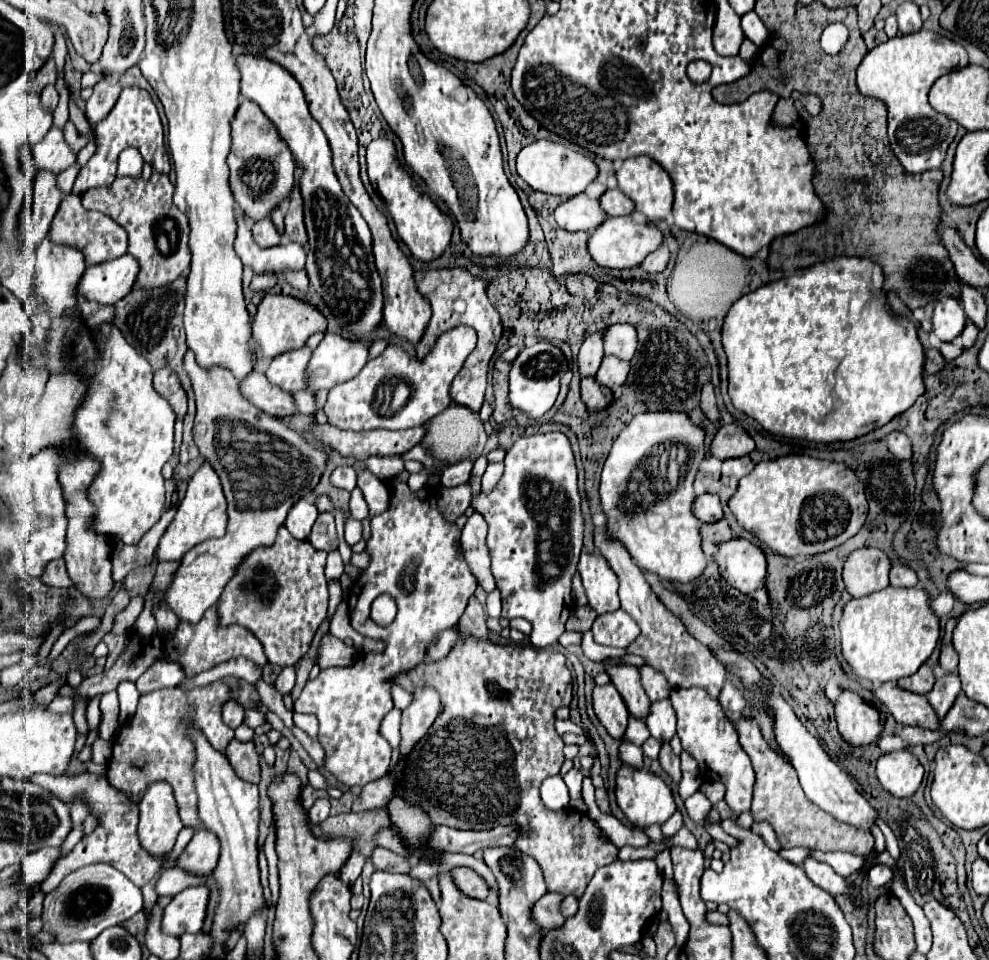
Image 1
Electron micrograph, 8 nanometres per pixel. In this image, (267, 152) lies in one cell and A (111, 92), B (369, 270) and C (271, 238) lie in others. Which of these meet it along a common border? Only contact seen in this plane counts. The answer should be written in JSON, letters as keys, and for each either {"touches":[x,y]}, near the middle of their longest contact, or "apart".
{"A":"apart","B":{"touches":[277,133]},"C":{"touches":[261,220]}}

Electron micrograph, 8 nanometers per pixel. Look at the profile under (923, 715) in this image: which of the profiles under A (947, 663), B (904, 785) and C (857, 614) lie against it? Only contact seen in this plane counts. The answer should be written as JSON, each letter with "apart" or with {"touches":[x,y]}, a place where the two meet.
{"A":"apart","B":"apart","C":{"touches":[885,682]}}

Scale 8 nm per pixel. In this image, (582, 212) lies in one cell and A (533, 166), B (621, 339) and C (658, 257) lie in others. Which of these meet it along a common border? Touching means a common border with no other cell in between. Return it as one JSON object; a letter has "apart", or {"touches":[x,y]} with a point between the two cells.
{"A":{"touches":[576,193]},"B":"apart","C":"apart"}

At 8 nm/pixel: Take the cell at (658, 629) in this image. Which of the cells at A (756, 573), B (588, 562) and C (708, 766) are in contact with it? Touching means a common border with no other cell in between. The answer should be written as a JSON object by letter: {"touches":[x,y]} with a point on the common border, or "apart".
{"A":"apart","B":{"touches":[616,578]},"C":{"touches":[697,687]}}

